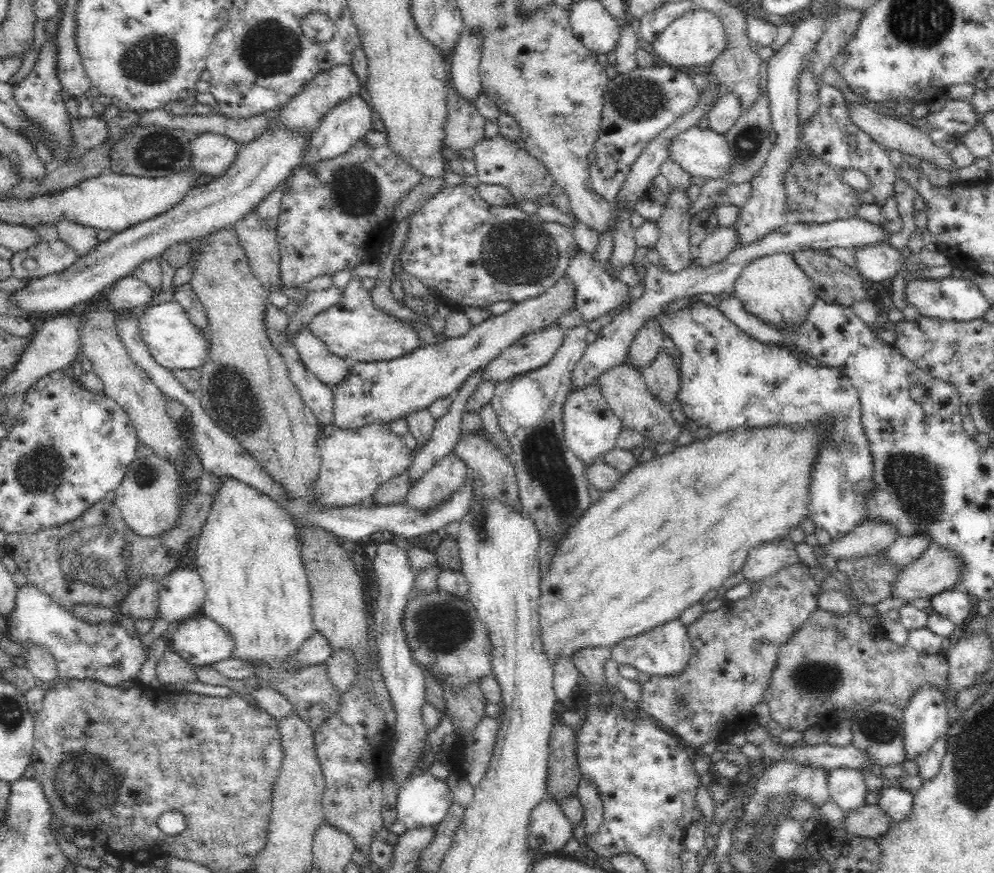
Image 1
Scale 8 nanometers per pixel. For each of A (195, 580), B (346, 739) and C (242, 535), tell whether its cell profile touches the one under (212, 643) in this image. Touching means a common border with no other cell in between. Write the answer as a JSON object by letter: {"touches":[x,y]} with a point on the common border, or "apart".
{"A":{"touches":[187,618]},"B":"apart","C":{"touches":[223,629]}}

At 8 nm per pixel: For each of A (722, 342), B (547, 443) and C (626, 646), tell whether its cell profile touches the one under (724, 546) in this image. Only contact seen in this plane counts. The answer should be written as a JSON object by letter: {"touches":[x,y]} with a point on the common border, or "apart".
{"A":{"touches":[792,425]},"B":{"touches":[572,525]},"C":{"touches":[645,630]}}

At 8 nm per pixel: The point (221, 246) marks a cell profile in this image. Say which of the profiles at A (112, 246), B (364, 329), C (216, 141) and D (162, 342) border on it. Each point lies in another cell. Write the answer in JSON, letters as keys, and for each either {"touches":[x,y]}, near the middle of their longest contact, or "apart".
{"A":{"touches":[210,233]},"B":"apart","C":"apart","D":{"touches":[207,356]}}

